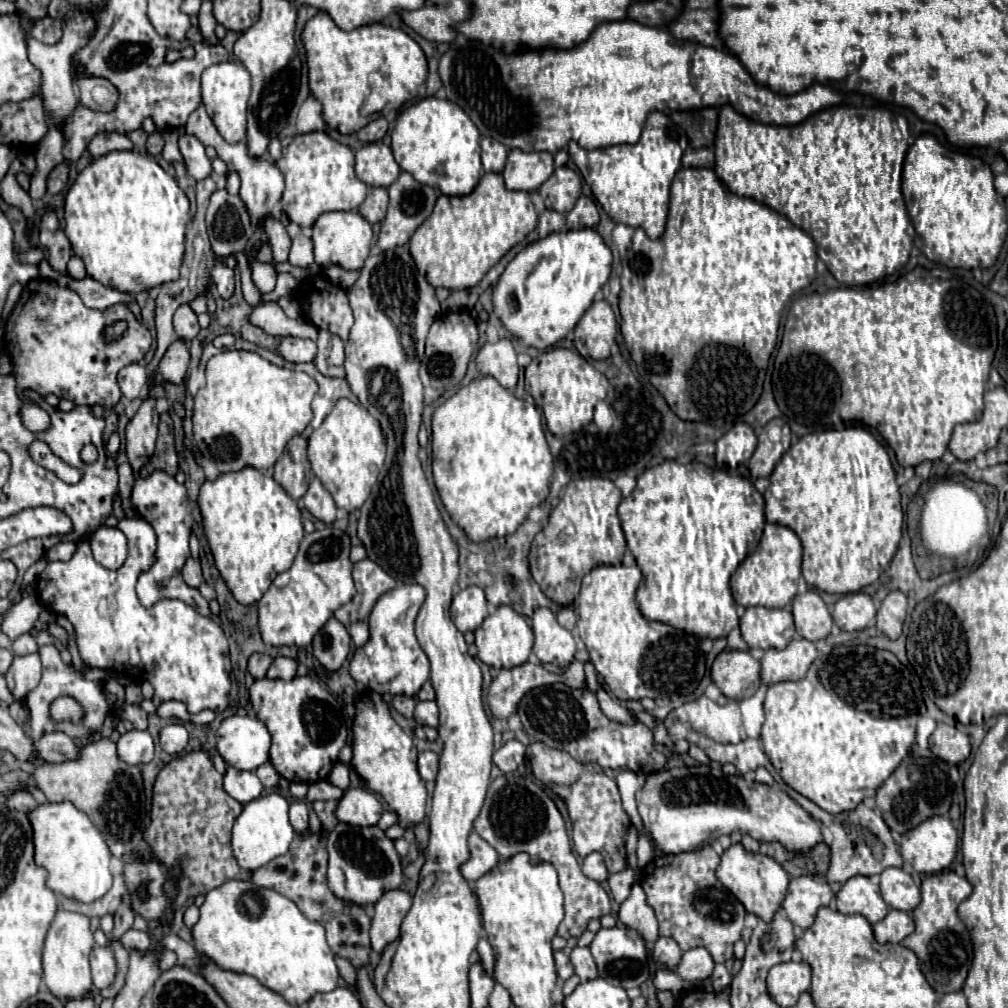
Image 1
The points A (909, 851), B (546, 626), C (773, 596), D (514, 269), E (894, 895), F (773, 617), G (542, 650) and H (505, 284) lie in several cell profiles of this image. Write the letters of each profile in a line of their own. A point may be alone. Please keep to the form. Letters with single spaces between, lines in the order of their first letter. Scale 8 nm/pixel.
A
B G
C
D H
E
F

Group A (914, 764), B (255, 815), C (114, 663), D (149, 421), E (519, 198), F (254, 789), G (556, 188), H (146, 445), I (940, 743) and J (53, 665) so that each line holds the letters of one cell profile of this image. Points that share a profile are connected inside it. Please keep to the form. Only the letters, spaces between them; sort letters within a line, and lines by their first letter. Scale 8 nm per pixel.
A
B
C
D H
E
F
G
I
J

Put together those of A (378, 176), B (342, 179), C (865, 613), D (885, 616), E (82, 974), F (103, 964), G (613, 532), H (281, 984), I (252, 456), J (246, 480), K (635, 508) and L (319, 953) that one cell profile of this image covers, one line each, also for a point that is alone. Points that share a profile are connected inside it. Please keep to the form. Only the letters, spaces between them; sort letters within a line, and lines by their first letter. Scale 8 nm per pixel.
A
B
C
D
E
F
G
H L
I
J
K

